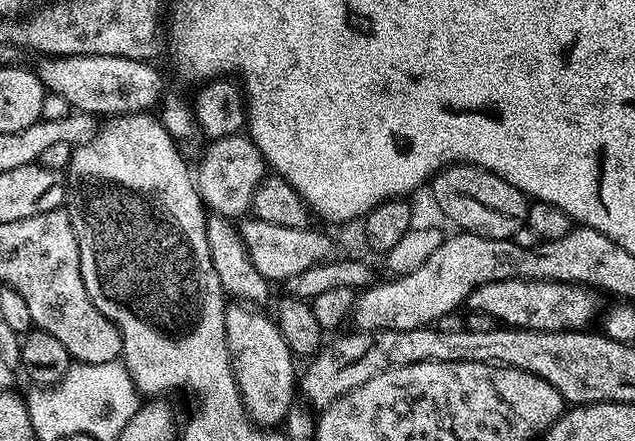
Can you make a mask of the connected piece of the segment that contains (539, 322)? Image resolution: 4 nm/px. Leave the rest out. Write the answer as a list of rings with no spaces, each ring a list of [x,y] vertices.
[[[504,279],[476,287],[464,301],[469,311],[487,313],[498,324],[528,331],[572,331],[590,326],[598,296],[588,288],[542,279]]]

